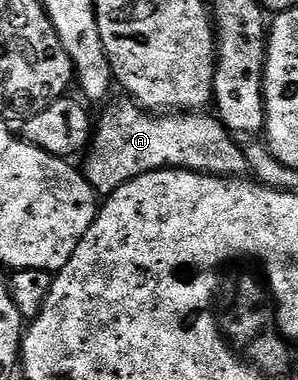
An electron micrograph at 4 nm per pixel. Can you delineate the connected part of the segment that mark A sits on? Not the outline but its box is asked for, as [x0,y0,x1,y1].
[83,102,249,192]

